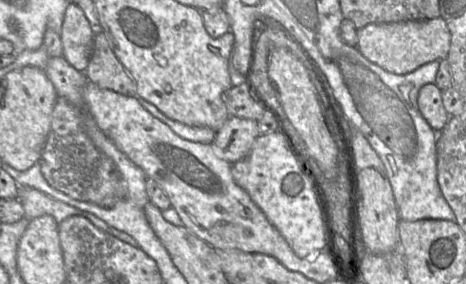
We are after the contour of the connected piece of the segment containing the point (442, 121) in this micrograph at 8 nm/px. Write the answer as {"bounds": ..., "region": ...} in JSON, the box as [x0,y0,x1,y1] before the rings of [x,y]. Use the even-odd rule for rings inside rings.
{"bounds":[417,83,450,132],"region":[[[434,83],[420,88],[417,106],[423,118],[436,132],[443,129],[450,117],[443,106],[441,90]]]}

